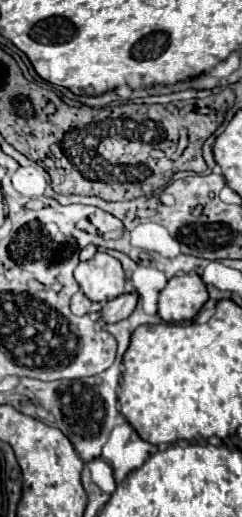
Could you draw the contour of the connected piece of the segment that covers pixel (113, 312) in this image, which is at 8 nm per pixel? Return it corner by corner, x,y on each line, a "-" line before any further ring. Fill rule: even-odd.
136,292
122,294
122,296
118,296
118,298
114,298
114,300
104,304
104,308
100,312
102,320
106,320
108,324
110,322
120,322
120,320
128,318
134,312
136,304
138,304
138,294

